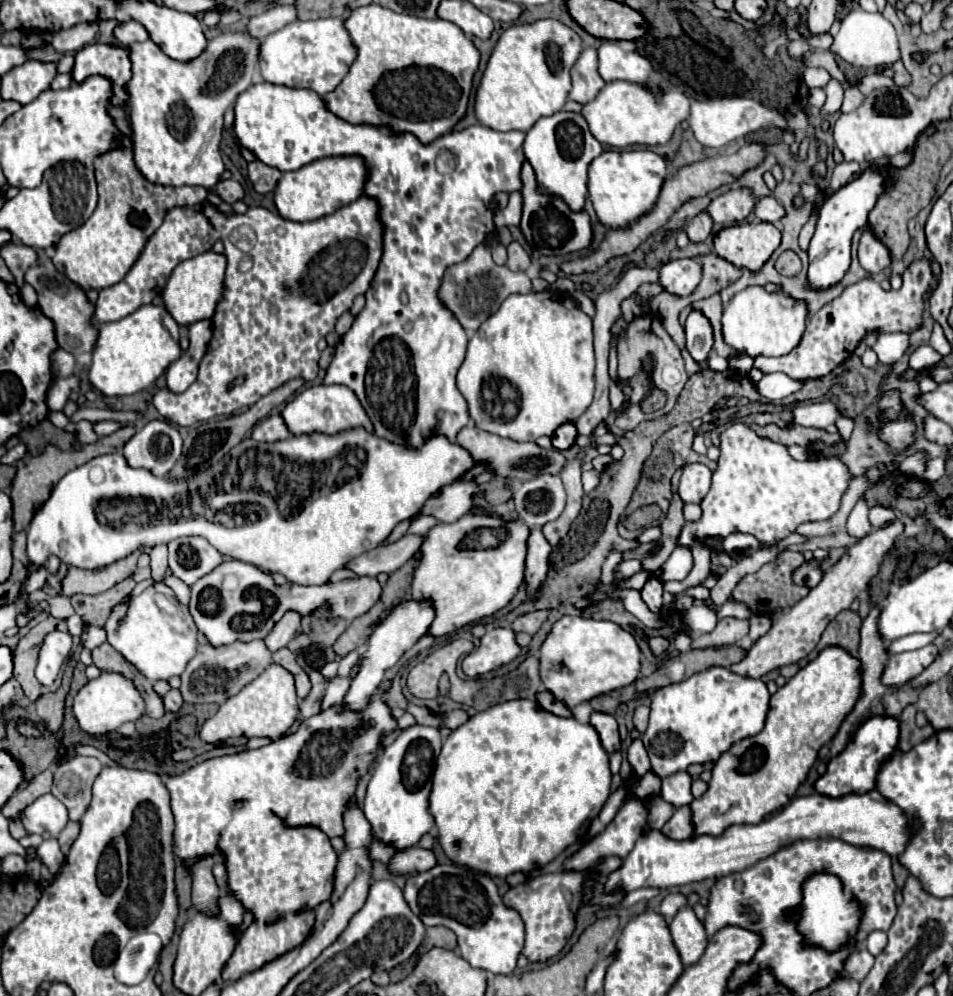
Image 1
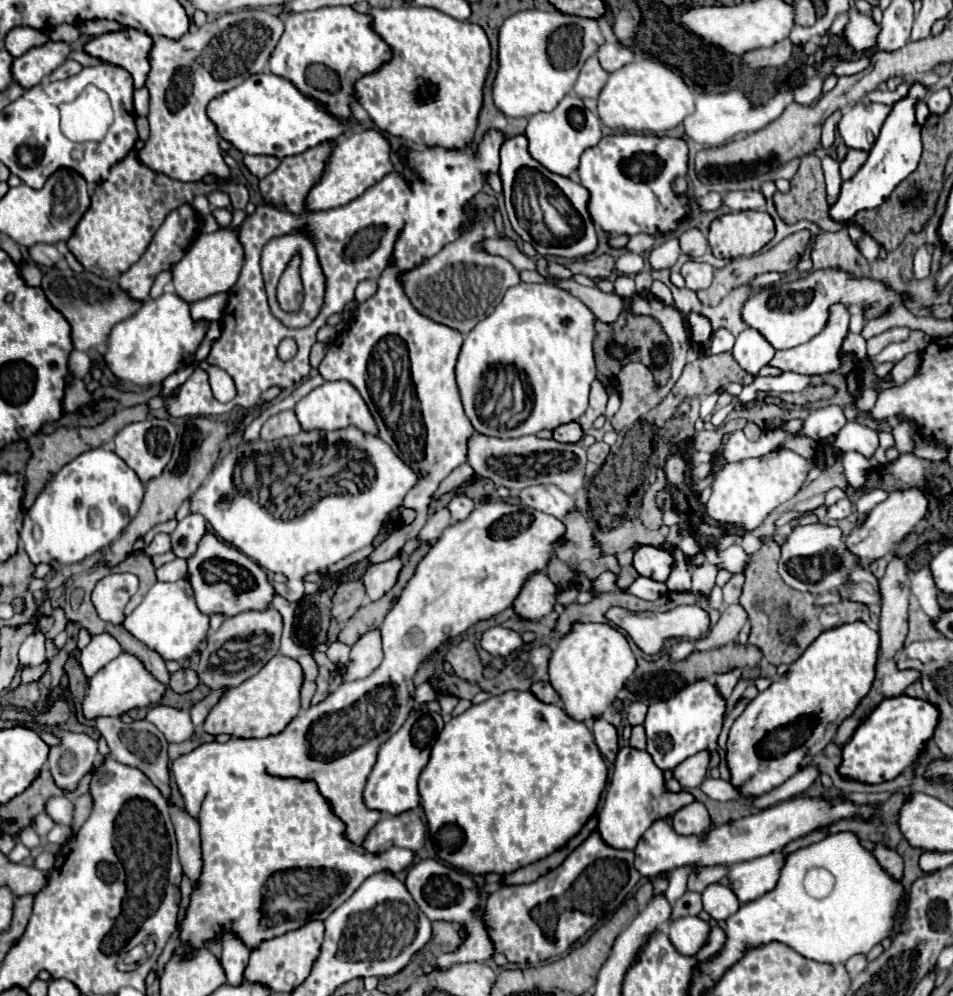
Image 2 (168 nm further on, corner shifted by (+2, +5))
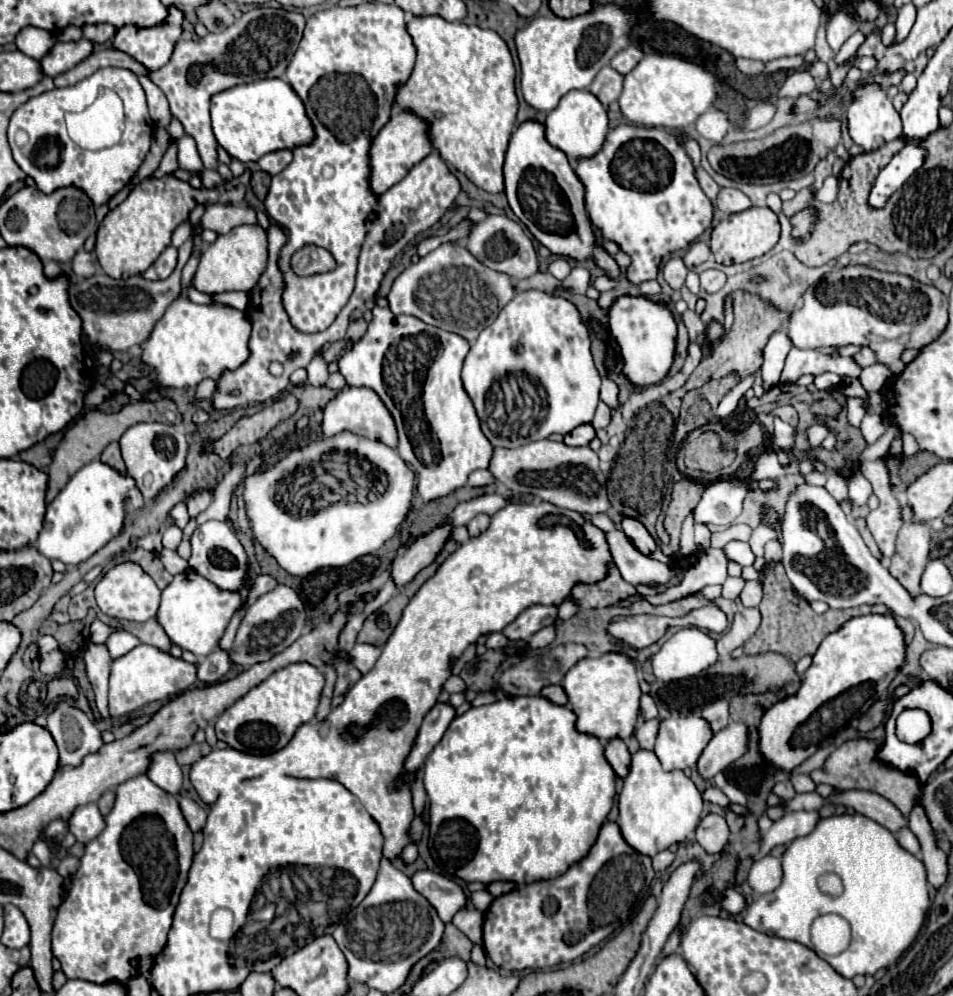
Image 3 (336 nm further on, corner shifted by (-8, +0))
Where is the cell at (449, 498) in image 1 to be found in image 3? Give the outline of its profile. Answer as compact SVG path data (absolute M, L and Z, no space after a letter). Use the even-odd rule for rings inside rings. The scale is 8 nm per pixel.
M476 515L470 523L468 523L468 531L470 537L478 537L478 533L484 533L490 525L490 517L488 515Z

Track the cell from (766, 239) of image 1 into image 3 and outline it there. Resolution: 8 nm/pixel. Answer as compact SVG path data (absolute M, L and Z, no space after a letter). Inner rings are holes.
M750 207L742 213L732 213L728 219L720 221L712 231L710 249L714 253L716 263L732 265L732 263L744 263L756 257L766 255L778 241L780 235L780 223L774 211L768 207Z

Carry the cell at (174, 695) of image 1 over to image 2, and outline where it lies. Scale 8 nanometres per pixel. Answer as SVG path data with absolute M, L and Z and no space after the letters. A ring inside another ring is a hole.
M192 668L190 670L178 670L176 674L170 676L170 690L174 690L176 694L190 692L196 686L198 686L198 676Z

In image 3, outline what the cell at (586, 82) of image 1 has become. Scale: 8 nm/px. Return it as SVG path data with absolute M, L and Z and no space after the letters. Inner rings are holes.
M602 67L590 85L590 93L594 93L598 97L598 101L606 107L608 103L612 103L620 97L622 79L624 77L620 73L614 73L612 67Z

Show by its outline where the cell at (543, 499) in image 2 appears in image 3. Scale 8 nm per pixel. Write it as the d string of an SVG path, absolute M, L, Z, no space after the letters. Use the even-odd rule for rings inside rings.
M598 513L598 515L584 515L584 517L590 519L596 527L600 527L606 533L614 563L616 563L620 575L628 583L632 583L636 587L638 585L662 587L662 585L670 583L670 577L672 577L670 567L666 563L654 561L654 559L638 553L638 549L634 545L630 545L628 537L620 529L616 529L614 521L608 515Z

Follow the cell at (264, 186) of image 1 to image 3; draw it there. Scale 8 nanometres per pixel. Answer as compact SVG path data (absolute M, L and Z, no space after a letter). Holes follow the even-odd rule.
M280 149L280 151L266 153L264 157L260 157L258 165L260 165L262 171L266 171L270 175L278 175L290 161L292 161L292 151L290 149Z

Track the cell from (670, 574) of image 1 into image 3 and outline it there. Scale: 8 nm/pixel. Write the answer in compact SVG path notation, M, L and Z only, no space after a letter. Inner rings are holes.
M696 523L696 545L698 549L710 547L710 529L704 523Z

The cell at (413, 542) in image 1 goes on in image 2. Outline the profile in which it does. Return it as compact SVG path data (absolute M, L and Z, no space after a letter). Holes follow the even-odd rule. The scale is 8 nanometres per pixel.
M442 508L442 510L434 512L434 514L426 520L426 524L424 524L424 528L420 530L420 534L416 536L416 540L418 540L418 542L432 544L432 542L436 542L436 540L440 538L442 530L444 530L448 524L450 524L450 512L448 512L446 508Z

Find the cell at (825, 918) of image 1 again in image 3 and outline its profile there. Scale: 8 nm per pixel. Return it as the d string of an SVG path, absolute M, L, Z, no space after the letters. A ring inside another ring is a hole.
M860 813L820 817L812 833L808 833L806 837L796 837L788 845L786 853L782 855L782 869L784 869L784 877L780 887L776 887L772 893L756 897L752 905L746 909L744 923L750 923L750 927L760 933L770 933L774 937L798 941L810 947L810 925L818 915L826 915L826 913L846 915L848 923L852 925L850 947L836 957L820 955L844 979L852 979L856 975L874 975L876 971L894 965L920 933L920 927L924 925L924 919L930 907L928 881L924 881L926 867L922 865L922 861L912 853L908 853L896 841L894 833L890 833L886 827L878 825L876 821L870 821ZM826 873L836 873L842 879L844 891L840 897L828 897L818 889L818 879Z

